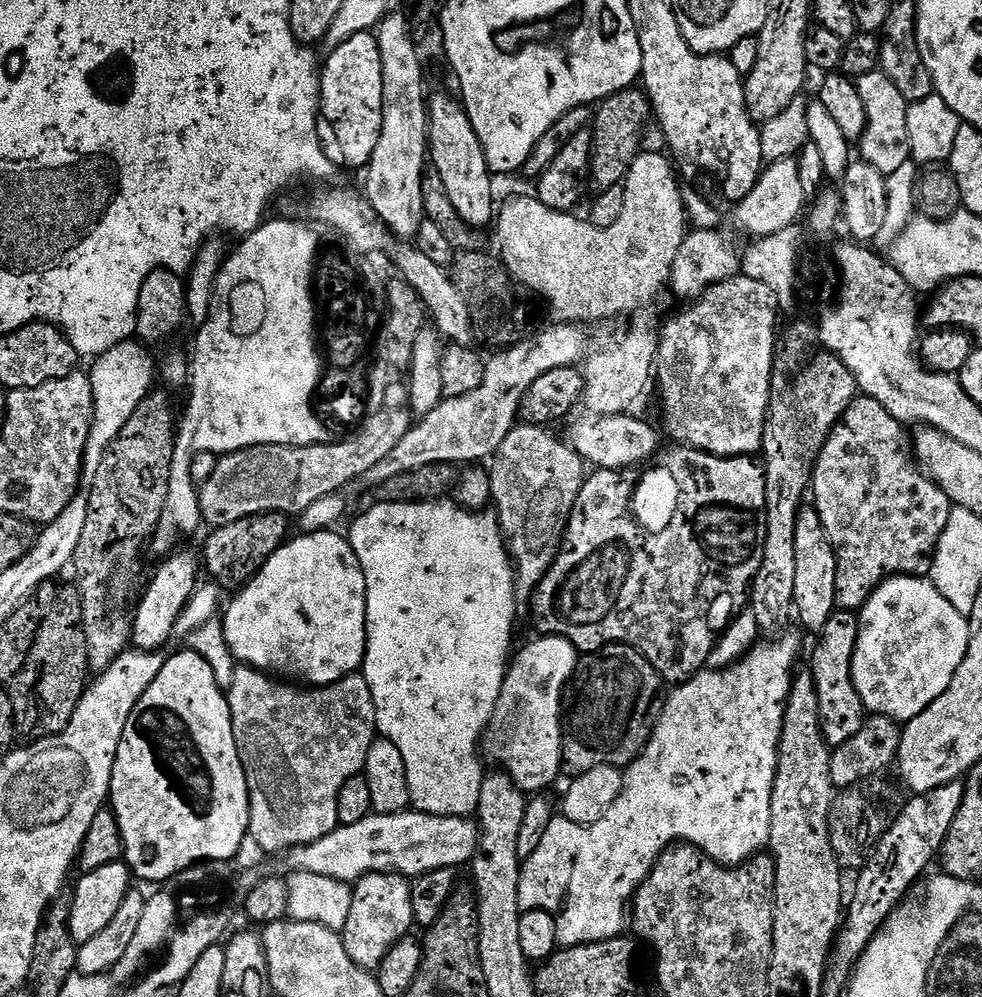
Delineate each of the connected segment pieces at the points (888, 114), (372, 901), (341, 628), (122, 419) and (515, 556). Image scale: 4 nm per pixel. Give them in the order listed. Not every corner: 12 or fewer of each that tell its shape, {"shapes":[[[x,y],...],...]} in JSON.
{"shapes":[[[884,71],[855,79],[859,155],[886,178],[912,160],[910,101]],[[396,872],[355,882],[342,939],[379,969],[412,928],[412,885]],[[347,535],[289,539],[222,616],[233,661],[304,686],[361,671]],[[130,339],[91,361],[82,476],[153,391],[158,360]],[[521,423],[490,460],[491,503],[531,601],[585,461]]]}

